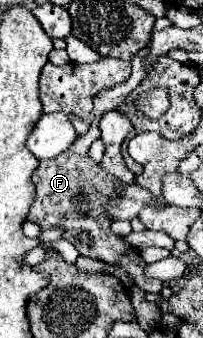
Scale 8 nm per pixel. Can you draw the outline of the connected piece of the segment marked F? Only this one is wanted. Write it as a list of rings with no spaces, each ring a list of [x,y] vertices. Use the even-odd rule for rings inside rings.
[[[147,47],[145,51],[141,51],[141,53],[137,53],[137,57],[133,59],[133,73],[131,73],[131,79],[129,79],[127,83],[115,85],[113,89],[107,89],[105,93],[95,95],[95,99],[93,99],[93,103],[95,103],[95,107],[93,107],[95,119],[93,119],[89,131],[87,131],[85,135],[77,137],[77,141],[73,143],[73,147],[67,149],[65,153],[61,153],[59,157],[39,161],[39,167],[37,167],[35,173],[33,173],[36,195],[30,207],[27,220],[41,225],[43,231],[53,227],[63,228],[65,231],[64,238],[67,239],[67,241],[71,241],[71,243],[81,251],[81,255],[93,257],[93,259],[101,259],[101,261],[105,261],[105,263],[109,263],[109,265],[117,265],[117,267],[125,269],[125,271],[133,277],[135,285],[139,285],[143,291],[147,291],[147,293],[159,293],[161,287],[163,287],[163,283],[161,283],[161,281],[149,281],[149,279],[143,275],[145,263],[143,263],[141,255],[137,253],[137,249],[133,249],[131,245],[123,243],[121,237],[113,235],[111,229],[109,229],[113,219],[109,219],[109,217],[106,216],[107,201],[119,195],[119,192],[124,187],[123,183],[117,181],[117,179],[113,179],[107,171],[103,171],[103,169],[101,169],[93,159],[89,159],[89,155],[87,155],[91,143],[93,143],[95,139],[101,137],[101,131],[99,131],[99,119],[101,119],[101,115],[103,115],[105,111],[113,109],[113,107],[119,107],[119,105],[127,99],[127,95],[143,81],[143,77],[145,77],[143,57],[145,57],[147,53],[149,53],[149,47]],[[79,194],[88,195],[90,211],[87,215],[79,215],[79,213],[75,211],[75,203],[77,203],[77,196]],[[79,233],[87,233],[89,239],[91,239],[93,243],[91,243],[91,245],[79,243],[79,237],[77,237]]]

